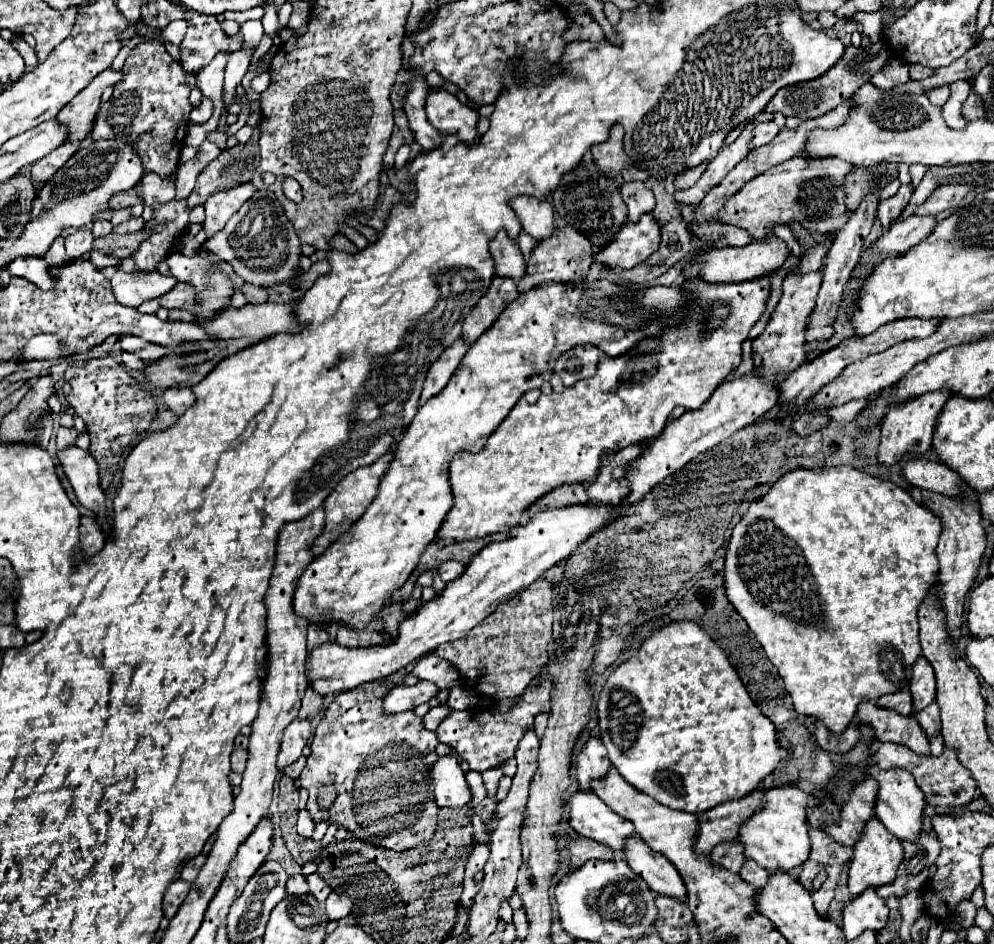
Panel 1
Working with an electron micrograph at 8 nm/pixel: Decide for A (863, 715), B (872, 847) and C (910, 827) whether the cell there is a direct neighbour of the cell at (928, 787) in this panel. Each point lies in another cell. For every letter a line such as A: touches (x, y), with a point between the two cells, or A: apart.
A: touches (905, 746)
B: apart
C: touches (905, 770)

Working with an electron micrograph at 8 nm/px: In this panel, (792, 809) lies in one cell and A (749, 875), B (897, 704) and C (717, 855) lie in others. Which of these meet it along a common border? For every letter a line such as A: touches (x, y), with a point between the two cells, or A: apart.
A: touches (757, 863)
B: apart
C: touches (741, 846)

